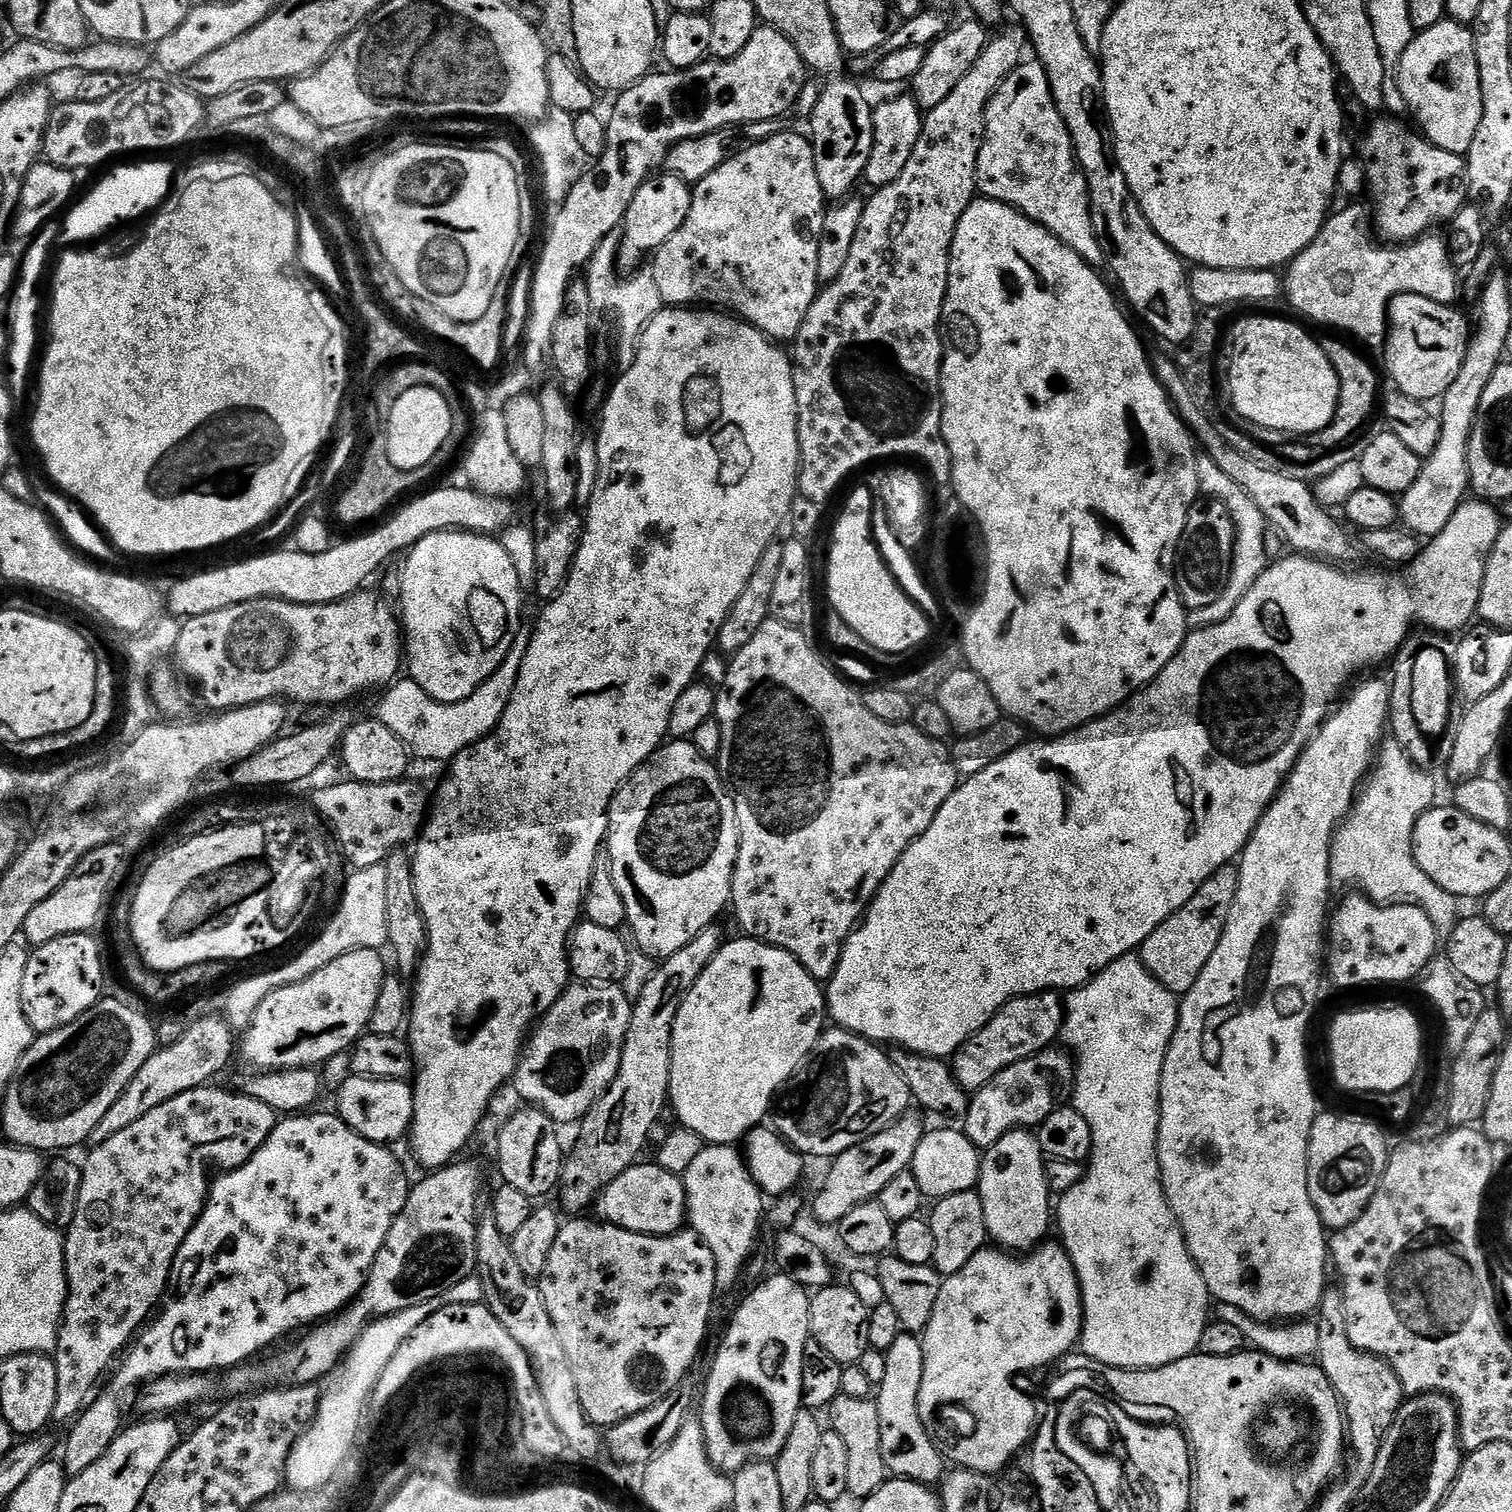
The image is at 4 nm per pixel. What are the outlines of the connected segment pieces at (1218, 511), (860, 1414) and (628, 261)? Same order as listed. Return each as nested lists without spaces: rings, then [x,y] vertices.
[[[1197,499],[1186,518],[1186,530],[1180,539],[1176,561],[1176,585],[1180,587],[1180,597],[1184,600],[1185,609],[1208,608],[1217,598],[1222,598],[1222,594],[1230,582],[1235,541],[1236,531],[1234,530],[1234,522],[1230,518],[1230,510],[1226,510],[1226,506],[1222,506],[1220,500]]]
[[[841,1394],[828,1405],[826,1415],[832,1423],[829,1424],[831,1431],[836,1432],[846,1446],[848,1496],[856,1499],[856,1502],[863,1502],[867,1496],[874,1494],[874,1490],[882,1487],[890,1476],[882,1460],[881,1427],[878,1426],[876,1401],[872,1398],[850,1398]]]
[[[671,174],[653,175],[641,186],[638,194],[630,202],[627,214],[624,215],[624,241],[620,246],[619,263],[628,270],[636,270],[641,267],[640,259],[644,255],[655,253],[656,249],[686,222],[686,214],[690,214],[690,204],[692,202],[693,185],[685,180]]]

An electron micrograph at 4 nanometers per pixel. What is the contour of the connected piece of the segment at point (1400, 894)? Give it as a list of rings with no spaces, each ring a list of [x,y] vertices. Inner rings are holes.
[[[1388,738],[1379,745],[1374,757],[1374,767],[1369,771],[1358,795],[1352,811],[1348,813],[1348,819],[1337,827],[1336,835],[1332,837],[1332,849],[1330,854],[1330,874],[1332,883],[1338,889],[1348,888],[1353,884],[1353,889],[1362,890],[1363,895],[1377,904],[1395,904],[1407,902],[1417,904],[1422,911],[1432,919],[1432,925],[1441,933],[1451,933],[1458,923],[1456,916],[1457,897],[1444,892],[1442,886],[1435,884],[1418,866],[1418,862],[1412,856],[1412,835],[1418,818],[1422,818],[1424,812],[1429,812],[1437,803],[1436,784],[1432,781],[1431,771],[1417,768],[1408,760],[1408,755],[1398,746],[1398,742]]]

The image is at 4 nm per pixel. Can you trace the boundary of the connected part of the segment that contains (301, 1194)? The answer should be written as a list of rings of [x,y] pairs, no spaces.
[[[313,1111],[311,1114],[292,1114],[287,1118],[281,1119],[277,1123],[275,1130],[270,1134],[270,1138],[266,1138],[266,1142],[262,1142],[259,1150],[242,1167],[225,1171],[223,1174],[217,1175],[220,1176],[217,1180],[215,1177],[211,1181],[208,1189],[208,1201],[204,1204],[204,1212],[190,1230],[190,1234],[186,1234],[186,1238],[172,1263],[174,1288],[177,1288],[180,1293],[172,1301],[169,1299],[155,1313],[151,1323],[133,1339],[127,1351],[119,1357],[118,1363],[111,1373],[111,1376],[113,1375],[112,1381],[110,1381],[110,1376],[107,1383],[103,1385],[103,1388],[105,1387],[104,1393],[100,1397],[97,1395],[85,1407],[84,1411],[76,1417],[71,1427],[67,1429],[67,1431],[69,1430],[68,1441],[64,1444],[62,1463],[64,1471],[68,1473],[69,1477],[82,1474],[84,1470],[93,1466],[98,1458],[106,1454],[107,1448],[111,1446],[116,1436],[125,1427],[124,1403],[128,1399],[129,1403],[137,1389],[147,1384],[148,1381],[154,1380],[158,1376],[212,1374],[215,1373],[215,1368],[220,1368],[219,1370],[235,1368],[237,1364],[251,1361],[255,1357],[252,1355],[259,1348],[270,1347],[275,1340],[280,1340],[283,1336],[290,1335],[295,1328],[304,1330],[317,1322],[323,1321],[325,1318],[335,1316],[337,1312],[347,1308],[364,1288],[364,1283],[368,1280],[370,1270],[374,1266],[374,1262],[390,1234],[390,1226],[394,1226],[398,1214],[402,1214],[402,1206],[406,1206],[406,1198],[410,1191],[410,1179],[408,1180],[403,1166],[400,1165],[399,1158],[392,1153],[393,1149],[391,1147],[375,1144],[366,1138],[362,1138],[362,1134],[350,1130],[350,1126],[346,1126],[346,1122],[331,1111],[329,1111],[330,1113],[315,1112]]]

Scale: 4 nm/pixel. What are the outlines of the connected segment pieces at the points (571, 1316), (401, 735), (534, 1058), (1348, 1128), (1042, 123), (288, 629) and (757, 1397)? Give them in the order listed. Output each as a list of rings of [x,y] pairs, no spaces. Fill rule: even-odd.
[[[572,1218],[569,1224],[568,1221],[561,1223],[558,1238],[554,1238],[554,1250],[550,1250],[550,1258],[546,1262],[543,1276],[539,1277],[538,1287],[544,1295],[546,1310],[550,1310],[550,1318],[554,1318],[554,1326],[558,1326],[562,1346],[566,1346],[569,1356],[572,1357],[572,1364],[576,1368],[578,1398],[582,1402],[584,1415],[597,1426],[611,1426],[654,1406],[665,1396],[671,1396],[681,1385],[679,1384],[680,1379],[691,1368],[698,1348],[708,1336],[708,1323],[712,1320],[712,1298],[718,1290],[716,1263],[714,1254],[710,1254],[710,1246],[706,1246],[704,1239],[691,1230],[681,1230],[669,1236],[647,1236],[601,1222],[596,1218],[593,1220],[580,1219],[584,1218]]]
[[[520,631],[502,666],[498,666],[498,670],[494,670],[494,674],[490,674],[490,678],[486,678],[486,682],[482,682],[482,686],[478,686],[478,690],[474,690],[474,694],[462,702],[443,704],[432,700],[430,694],[426,694],[426,690],[422,690],[422,686],[418,686],[411,678],[397,679],[383,693],[385,696],[374,712],[375,719],[390,726],[390,730],[398,734],[398,738],[415,759],[417,756],[420,760],[451,762],[458,754],[462,754],[462,750],[472,748],[482,738],[486,738],[495,730],[498,722],[502,722],[506,706],[510,706],[510,698],[514,695],[514,686],[518,686],[526,650],[531,641],[527,631]]]
[[[583,982],[573,983],[554,1002],[554,1006],[541,1016],[527,1041],[524,1055],[516,1067],[514,1085],[516,1092],[529,1105],[541,1109],[557,1125],[583,1121],[588,1111],[596,1105],[605,1087],[614,1082],[620,1069],[622,1046],[626,1030],[630,1026],[633,1001],[629,1000],[623,987],[614,984],[597,986]]]
[[[1321,1111],[1317,1115],[1308,1143],[1308,1189],[1325,1229],[1339,1230],[1358,1219],[1382,1178],[1389,1151],[1390,1144],[1384,1141],[1378,1125],[1360,1116],[1339,1116],[1336,1112]]]
[[[1032,58],[1020,63],[998,86],[984,115],[984,141],[978,154],[976,190],[985,200],[997,200],[1016,208],[1029,216],[1035,224],[1041,224],[1075,250],[1087,264],[1100,266],[1105,263],[1106,249],[1096,234],[1092,221],[1092,203],[1088,197],[1088,179],[1076,160],[1076,151],[1070,138],[1070,130],[1062,118],[1052,93],[1048,71],[1039,60]]]
[[[368,591],[356,592],[353,596],[347,596],[346,599],[340,600],[336,604],[295,604],[286,600],[263,599],[242,602],[240,605],[214,610],[210,614],[187,617],[182,623],[181,637],[178,638],[178,644],[174,651],[175,667],[185,677],[188,675],[200,687],[201,698],[210,707],[216,708],[212,710],[245,708],[248,704],[261,704],[263,700],[279,701],[281,698],[285,701],[297,700],[300,704],[336,704],[339,700],[360,696],[363,692],[370,691],[371,688],[381,687],[380,689],[383,689],[385,686],[391,685],[402,672],[402,624],[394,615],[393,609],[388,608],[375,591],[374,593]]]
[[[775,1275],[762,1281],[737,1306],[704,1384],[698,1419],[706,1454],[713,1466],[725,1474],[741,1472],[747,1464],[757,1464],[760,1460],[775,1461],[786,1444],[790,1426],[794,1426],[794,1418],[798,1418],[802,1410],[802,1366],[804,1347],[810,1343],[808,1327],[812,1302],[809,1289],[794,1282],[794,1278]]]

